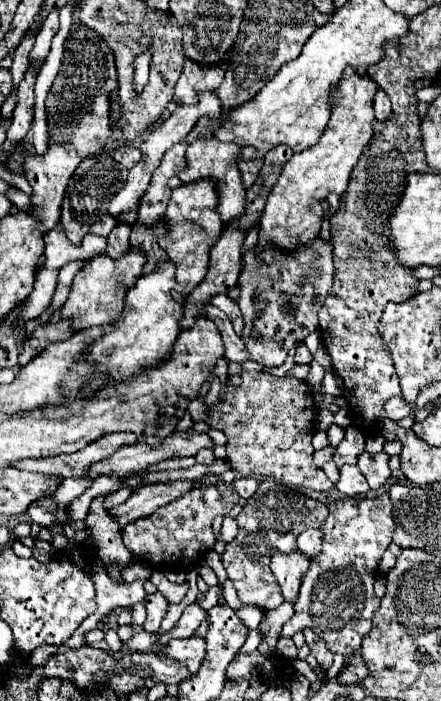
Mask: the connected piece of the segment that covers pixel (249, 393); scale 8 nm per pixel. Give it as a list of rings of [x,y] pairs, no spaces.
[[[242,372],[242,384],[226,384],[226,396],[216,406],[208,406],[204,396],[188,406],[192,422],[204,422],[222,430],[228,438],[226,452],[232,470],[244,476],[262,474],[266,478],[304,486],[312,490],[330,490],[334,484],[312,462],[314,436],[314,394],[312,388],[294,376],[274,376],[270,372]]]

